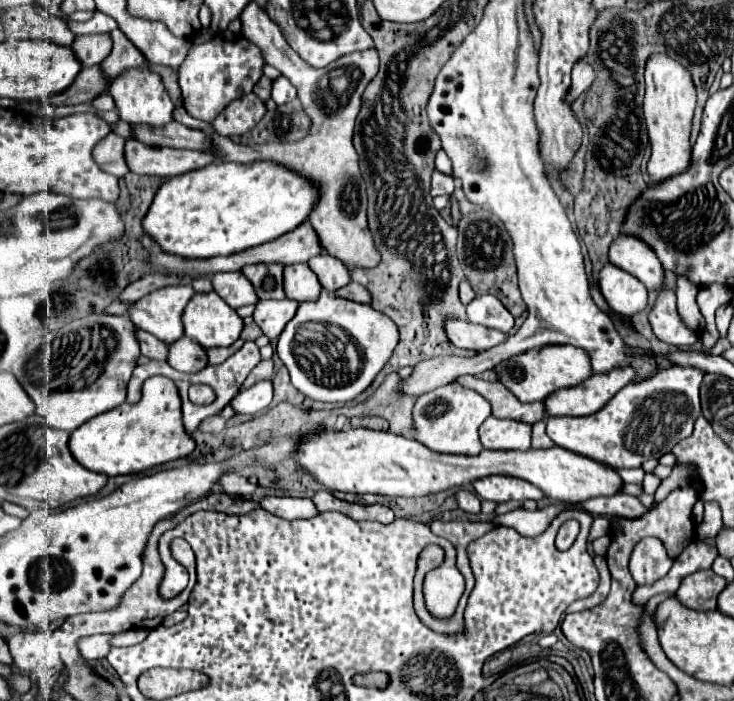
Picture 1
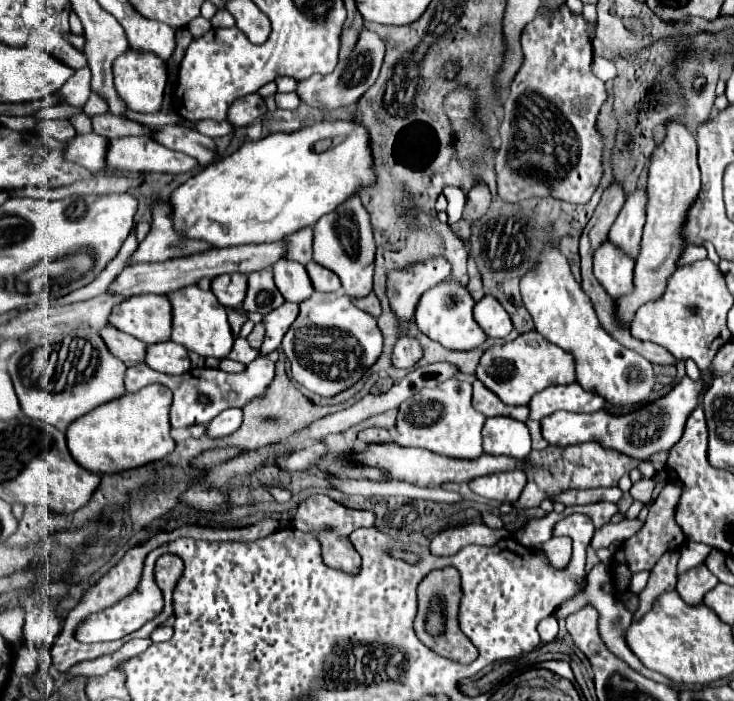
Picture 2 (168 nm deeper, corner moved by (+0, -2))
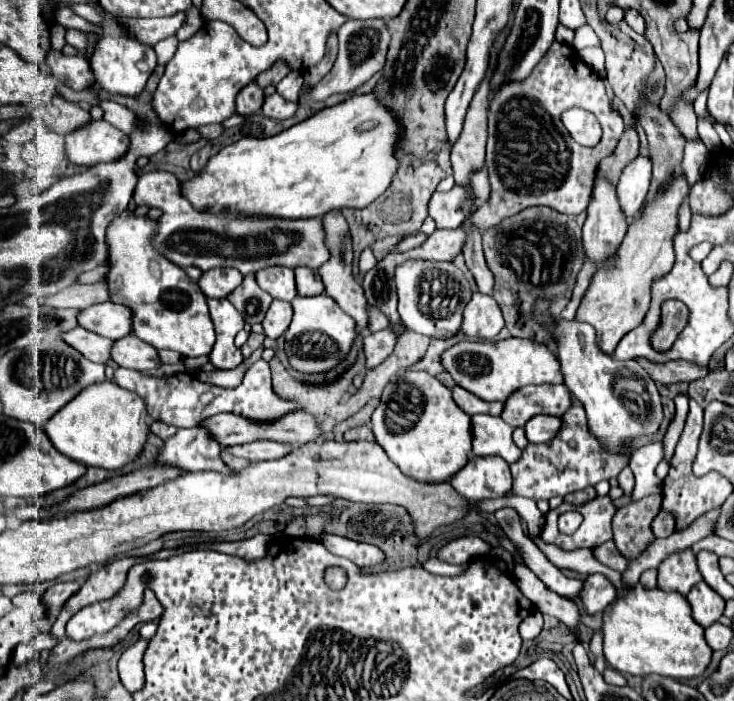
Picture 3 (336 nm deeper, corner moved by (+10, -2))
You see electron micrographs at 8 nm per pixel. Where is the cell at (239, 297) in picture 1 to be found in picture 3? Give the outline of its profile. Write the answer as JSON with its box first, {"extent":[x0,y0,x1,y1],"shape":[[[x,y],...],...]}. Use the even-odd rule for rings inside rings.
{"extent":[199,269,243,299],"shape":[[[209,269],[201,275],[199,287],[209,299],[227,297],[237,285],[241,285],[243,275],[237,269]]]}

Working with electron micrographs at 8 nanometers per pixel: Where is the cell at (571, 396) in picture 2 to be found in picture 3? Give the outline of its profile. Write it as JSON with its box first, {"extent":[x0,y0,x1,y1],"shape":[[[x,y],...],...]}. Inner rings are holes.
{"extent":[501,385,571,427],"shape":[[[527,385],[507,401],[501,419],[511,427],[523,427],[531,417],[545,413],[563,417],[571,409],[571,393],[565,385]]]}

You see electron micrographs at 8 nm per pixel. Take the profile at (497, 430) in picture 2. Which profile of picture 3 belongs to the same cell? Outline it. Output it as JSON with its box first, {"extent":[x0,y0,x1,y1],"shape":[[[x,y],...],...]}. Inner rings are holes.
{"extent":[473,415,521,463],"shape":[[[473,415],[473,455],[499,455],[507,463],[521,457],[521,449],[511,439],[511,427],[493,415]]]}

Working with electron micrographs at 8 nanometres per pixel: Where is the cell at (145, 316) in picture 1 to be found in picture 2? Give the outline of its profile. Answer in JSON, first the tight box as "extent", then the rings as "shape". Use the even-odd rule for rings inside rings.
{"extent":[109,295,171,345],"shape":[[[137,295],[121,301],[109,315],[109,325],[153,345],[171,337],[171,303],[163,295]]]}

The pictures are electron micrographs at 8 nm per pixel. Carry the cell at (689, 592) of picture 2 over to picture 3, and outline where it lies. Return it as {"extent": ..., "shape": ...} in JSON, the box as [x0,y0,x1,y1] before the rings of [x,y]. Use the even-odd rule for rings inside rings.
{"extent":[659,549,703,595],"shape":[[[691,549],[673,553],[659,565],[659,587],[663,591],[677,591],[687,595],[699,581],[703,581],[703,577],[697,569],[697,561]]]}

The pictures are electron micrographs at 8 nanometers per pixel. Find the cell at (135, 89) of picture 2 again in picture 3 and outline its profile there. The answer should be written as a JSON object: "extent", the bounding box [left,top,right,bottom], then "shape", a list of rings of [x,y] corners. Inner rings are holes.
{"extent":[89,35,157,97],"shape":[[[105,35],[95,47],[95,53],[89,65],[93,69],[95,81],[105,91],[115,93],[115,95],[125,95],[125,97],[137,97],[145,89],[145,83],[151,77],[153,69],[157,67],[157,61],[155,61],[155,51],[151,45],[145,45],[135,39],[127,39],[127,37]]]}

